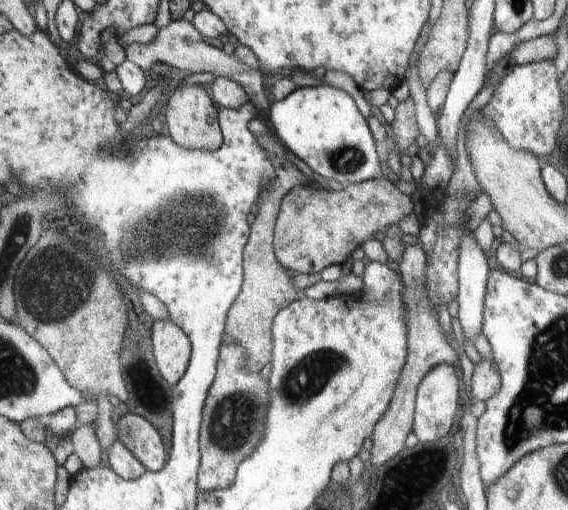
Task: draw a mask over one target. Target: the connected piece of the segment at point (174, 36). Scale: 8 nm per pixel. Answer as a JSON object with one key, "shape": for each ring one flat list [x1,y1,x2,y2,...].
{"shape":[[174,20,167,28,160,30,159,36,153,44,135,43,126,47,125,50,127,60,135,62,149,73,159,68,164,69,164,65,171,65,192,74,211,72,217,78,230,78,245,87,247,97,255,103,255,107,261,113,266,115,271,113,271,105,266,98,265,76,262,68,256,69,236,55,230,55,223,49,208,44,205,35,195,26,193,21]]}

